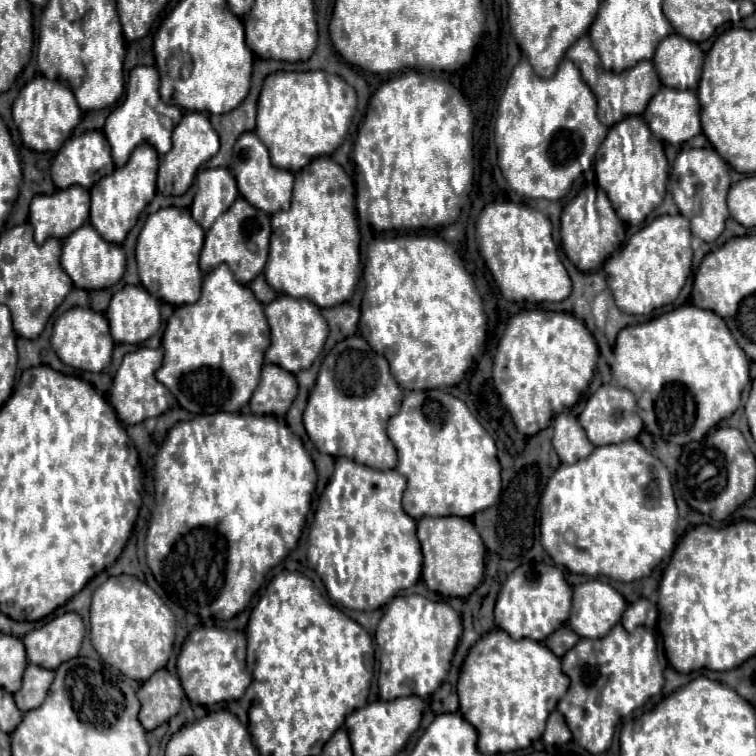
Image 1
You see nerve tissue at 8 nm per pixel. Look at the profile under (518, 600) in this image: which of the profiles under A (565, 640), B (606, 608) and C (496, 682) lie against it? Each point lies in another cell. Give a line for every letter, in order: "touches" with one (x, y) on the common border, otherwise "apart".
A: touches (555, 629)
B: touches (571, 604)
C: touches (518, 639)

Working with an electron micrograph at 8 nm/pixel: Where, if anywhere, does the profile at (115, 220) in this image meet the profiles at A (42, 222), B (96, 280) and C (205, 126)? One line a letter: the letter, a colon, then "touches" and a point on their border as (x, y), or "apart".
A: touches (89, 205)
B: touches (101, 235)
C: touches (157, 174)

